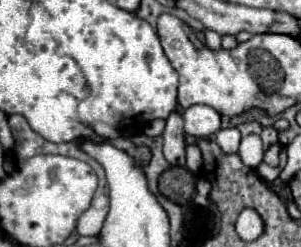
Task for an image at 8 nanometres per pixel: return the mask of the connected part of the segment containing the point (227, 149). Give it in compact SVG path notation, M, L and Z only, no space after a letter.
M227 128L227 130L219 130L215 134L215 142L221 146L221 150L225 154L235 154L241 142L241 134L237 128Z

